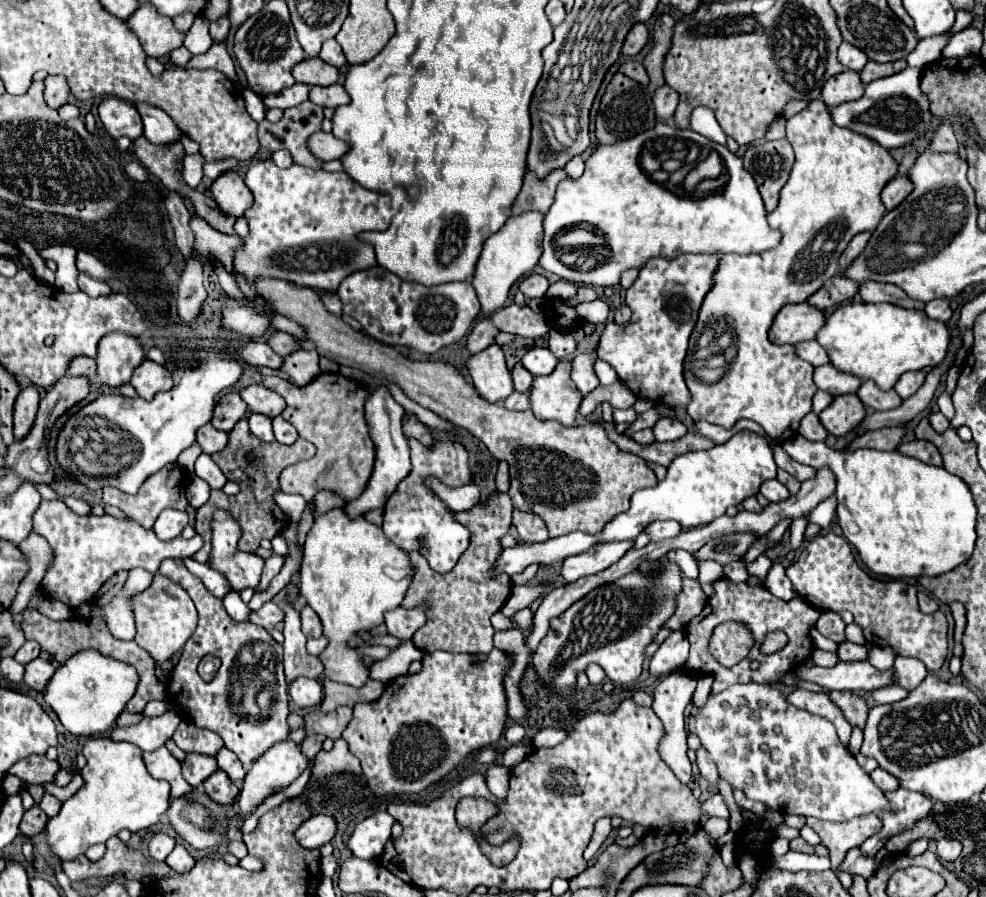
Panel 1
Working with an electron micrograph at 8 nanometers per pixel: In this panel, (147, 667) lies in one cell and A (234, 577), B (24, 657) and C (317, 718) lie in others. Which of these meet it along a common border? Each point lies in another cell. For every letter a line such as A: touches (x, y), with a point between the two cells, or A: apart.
A: apart
B: touches (36, 642)
C: apart

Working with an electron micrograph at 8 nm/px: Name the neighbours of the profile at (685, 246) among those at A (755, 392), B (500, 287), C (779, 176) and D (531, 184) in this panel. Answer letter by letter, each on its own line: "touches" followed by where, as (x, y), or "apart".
A: touches (763, 250)
B: touches (541, 254)
C: touches (755, 183)
D: touches (555, 194)

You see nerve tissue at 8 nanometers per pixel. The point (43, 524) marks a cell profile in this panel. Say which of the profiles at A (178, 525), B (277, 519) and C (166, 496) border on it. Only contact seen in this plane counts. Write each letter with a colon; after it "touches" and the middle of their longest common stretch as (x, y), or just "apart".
A: touches (161, 538)
B: touches (201, 546)
C: touches (139, 524)

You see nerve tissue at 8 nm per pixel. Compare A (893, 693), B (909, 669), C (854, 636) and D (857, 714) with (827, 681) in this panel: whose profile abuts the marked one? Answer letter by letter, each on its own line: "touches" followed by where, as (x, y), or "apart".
A: touches (880, 686)
B: touches (892, 675)
C: apart
D: touches (844, 689)

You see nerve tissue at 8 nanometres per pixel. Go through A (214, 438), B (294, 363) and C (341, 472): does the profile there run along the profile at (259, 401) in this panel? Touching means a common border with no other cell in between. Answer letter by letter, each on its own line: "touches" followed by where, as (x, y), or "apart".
A: apart
B: apart
C: touches (278, 394)

